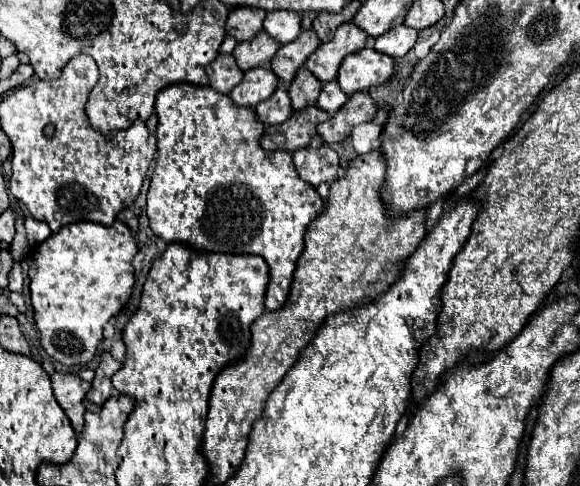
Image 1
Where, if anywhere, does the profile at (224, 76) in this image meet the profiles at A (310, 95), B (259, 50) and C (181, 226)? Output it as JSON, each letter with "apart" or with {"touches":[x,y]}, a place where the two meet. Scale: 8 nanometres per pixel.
{"A":"apart","B":{"touches":[236,62]},"C":{"touches":[217,90]}}

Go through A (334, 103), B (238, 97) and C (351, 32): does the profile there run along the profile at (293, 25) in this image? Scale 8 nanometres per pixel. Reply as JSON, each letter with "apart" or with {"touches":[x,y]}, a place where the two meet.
{"A":"apart","B":"apart","C":"apart"}

